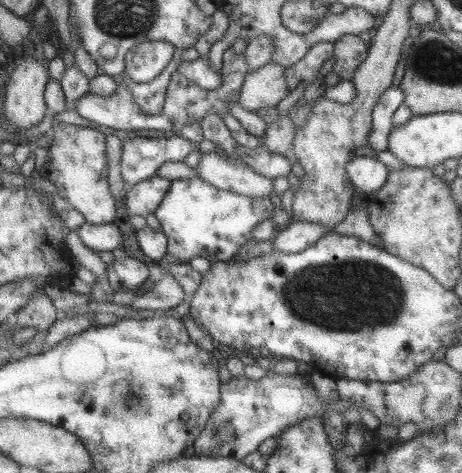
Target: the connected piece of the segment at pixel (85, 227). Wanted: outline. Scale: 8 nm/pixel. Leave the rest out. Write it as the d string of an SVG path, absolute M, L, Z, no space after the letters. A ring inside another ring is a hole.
M113 222L99 225L84 223L76 232L82 243L94 252L121 251L123 233Z

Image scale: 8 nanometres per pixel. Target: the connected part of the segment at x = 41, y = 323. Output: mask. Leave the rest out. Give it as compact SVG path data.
M36 292L32 300L24 308L18 310L18 328L34 326L38 331L48 330L58 318L57 309L45 293Z

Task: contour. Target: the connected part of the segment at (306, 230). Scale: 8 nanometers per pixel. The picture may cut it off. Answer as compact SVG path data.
M296 221L289 223L286 230L278 233L274 240L274 251L296 254L298 251L317 244L320 238L328 234L328 229L322 224Z

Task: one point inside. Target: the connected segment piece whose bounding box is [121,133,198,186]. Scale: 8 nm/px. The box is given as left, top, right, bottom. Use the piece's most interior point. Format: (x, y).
(142, 156)

